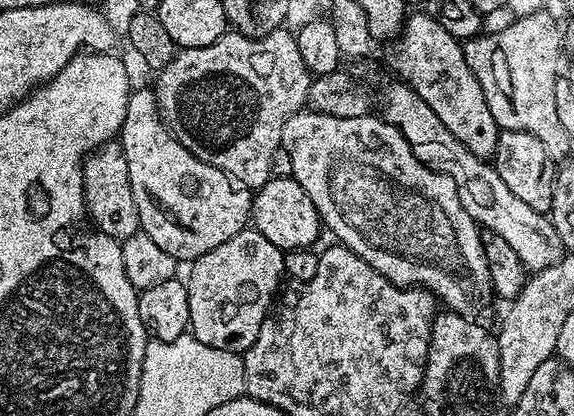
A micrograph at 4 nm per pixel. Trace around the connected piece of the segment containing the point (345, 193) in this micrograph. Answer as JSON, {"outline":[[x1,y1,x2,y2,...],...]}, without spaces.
{"outline":[[300,110,291,115,289,122,285,122,281,147,285,149,293,161,294,180,299,183,301,190,305,190,305,194,309,194,313,206,319,211,322,227,326,231,328,228,335,235,334,239,343,247,353,250,353,254,357,254,362,260,369,262,369,266,373,266,373,270,377,270,382,276,389,278,391,284,398,284,405,288,416,286,427,288,435,295,436,301,443,303,444,300,447,303,444,305,450,311,458,312,463,318,475,314,471,312,477,311,487,299,492,299,489,266,485,262,485,254,483,253,480,225,476,224,473,218,469,218,469,214,465,214,465,206,461,206,461,202,457,198,457,186,453,186,453,178,425,167,413,154,409,142,400,134,399,129,394,128,393,125,375,114,361,118,333,118,329,114]]}

